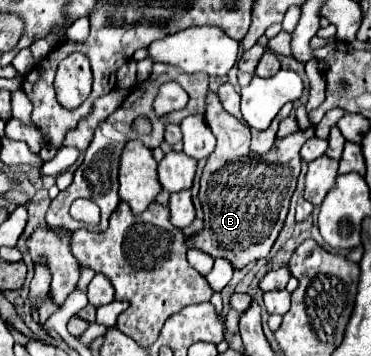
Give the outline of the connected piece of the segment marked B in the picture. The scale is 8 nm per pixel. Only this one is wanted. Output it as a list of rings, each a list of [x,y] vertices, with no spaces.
[[[213,92],[207,96],[205,120],[217,138],[217,146],[207,158],[199,182],[203,228],[187,238],[187,246],[203,250],[213,258],[223,258],[231,262],[233,270],[241,270],[253,260],[267,258],[277,240],[301,170],[299,150],[309,138],[313,138],[313,128],[279,138],[267,154],[253,154],[249,148],[250,128],[227,114]]]

